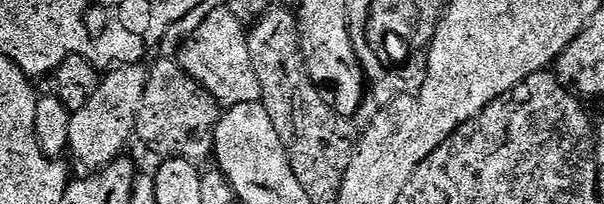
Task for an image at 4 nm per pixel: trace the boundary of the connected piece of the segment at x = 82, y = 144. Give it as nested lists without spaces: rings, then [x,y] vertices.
[[[142,63],[112,67],[100,79],[99,89],[91,95],[89,102],[85,102],[81,110],[71,113],[69,156],[87,168],[83,170],[102,170],[105,165],[116,163],[127,139],[132,139],[149,75],[148,69],[143,67]]]

